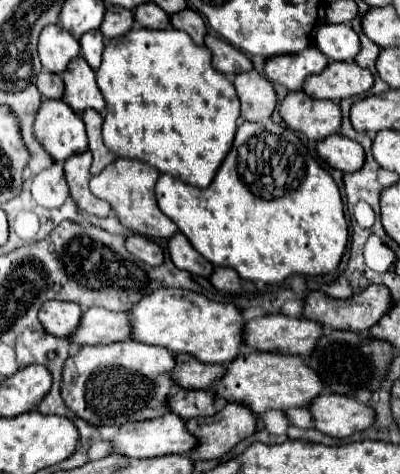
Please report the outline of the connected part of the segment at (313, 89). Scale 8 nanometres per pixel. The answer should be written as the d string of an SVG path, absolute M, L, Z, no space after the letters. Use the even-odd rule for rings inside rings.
M353 61L329 63L319 75L309 75L305 79L303 91L311 99L331 99L341 101L353 95L361 95L373 87L373 75L369 69L359 67Z

